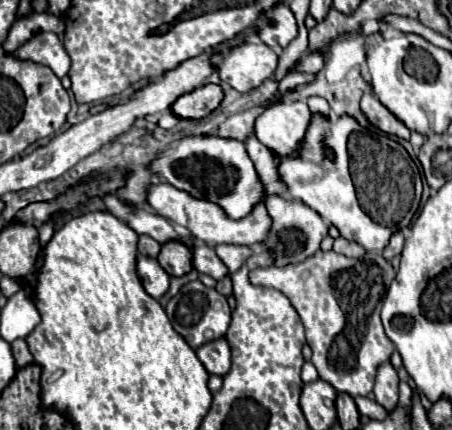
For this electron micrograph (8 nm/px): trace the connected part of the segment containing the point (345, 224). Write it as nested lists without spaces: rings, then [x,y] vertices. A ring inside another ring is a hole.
[[[314,114],[306,132],[306,140],[300,148],[300,156],[294,160],[278,160],[278,170],[282,180],[288,184],[288,194],[308,204],[320,216],[328,218],[338,228],[340,236],[358,242],[366,250],[382,250],[388,246],[392,230],[370,220],[370,216],[360,208],[348,170],[348,136],[360,130],[362,128],[358,126],[358,122],[350,116],[342,116],[332,124],[324,116]]]

